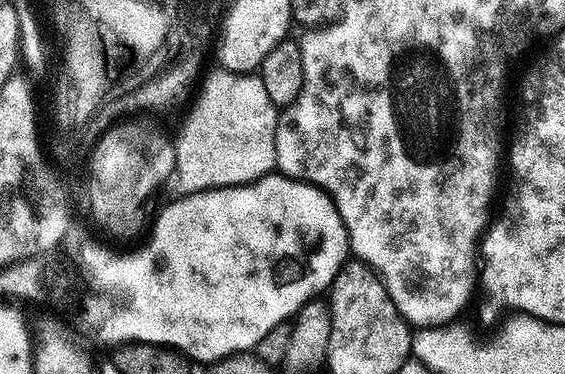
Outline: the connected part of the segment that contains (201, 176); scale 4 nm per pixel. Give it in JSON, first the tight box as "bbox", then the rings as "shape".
{"bbox":[172,66,279,196],"shape":[[[220,66],[214,68],[214,72],[204,73],[199,84],[201,93],[175,135],[172,156],[177,163],[176,191],[183,196],[191,195],[191,154],[193,189],[197,192],[251,184],[277,168],[275,136],[279,109],[271,102],[267,86],[263,86],[260,75],[239,75]]]}

